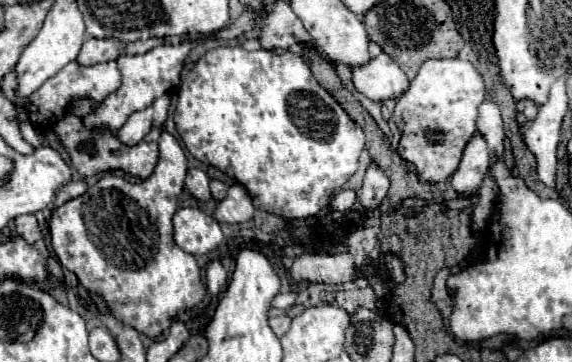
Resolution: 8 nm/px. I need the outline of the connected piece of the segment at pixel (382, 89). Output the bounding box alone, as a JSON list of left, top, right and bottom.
[353,53,409,103]

